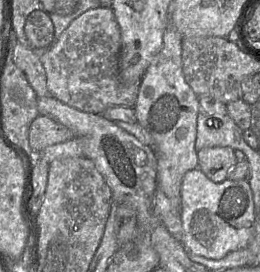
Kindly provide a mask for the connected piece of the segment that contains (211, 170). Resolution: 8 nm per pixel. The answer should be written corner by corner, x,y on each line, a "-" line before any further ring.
208,147
198,151
199,169
213,182
221,183
238,159
231,147

